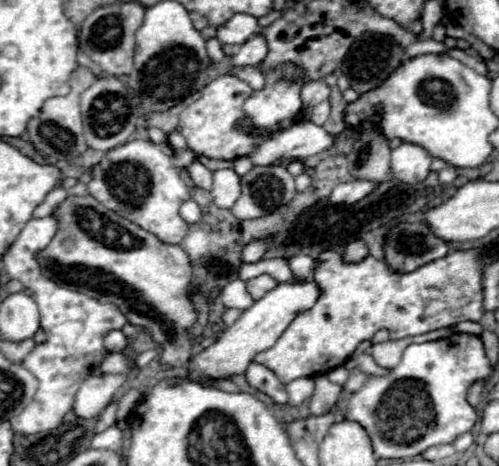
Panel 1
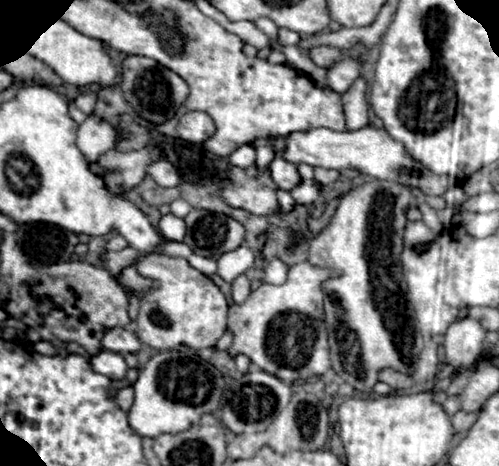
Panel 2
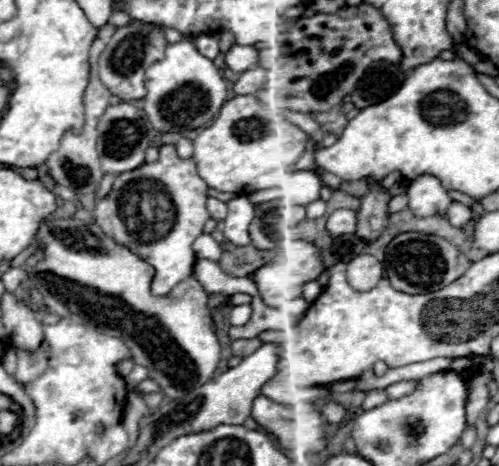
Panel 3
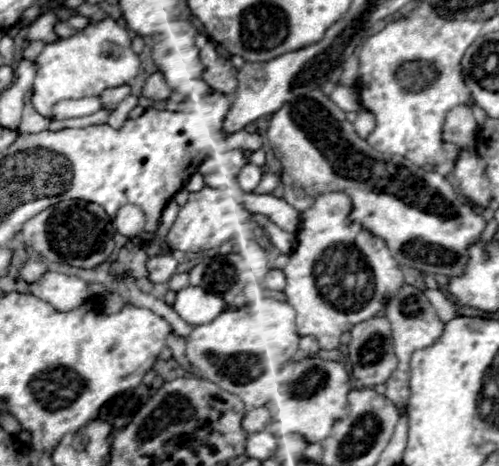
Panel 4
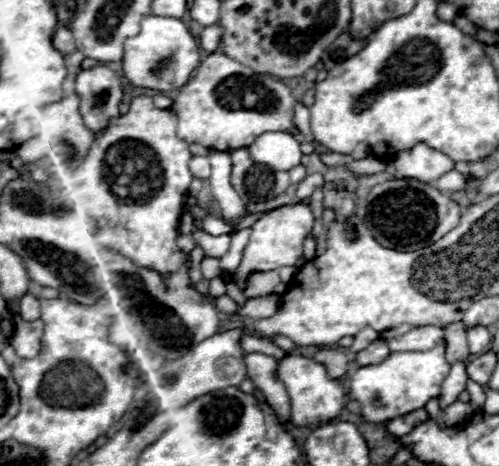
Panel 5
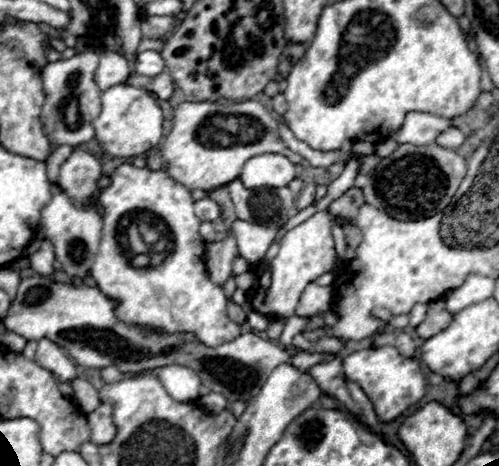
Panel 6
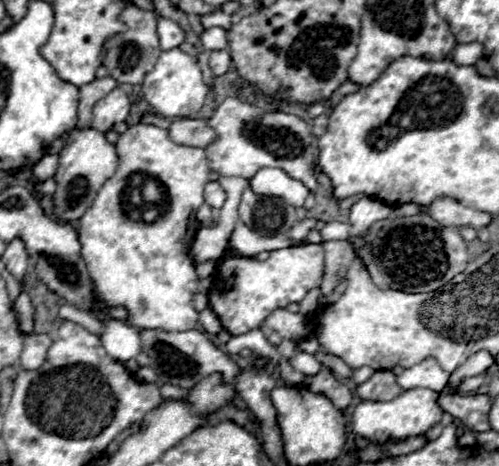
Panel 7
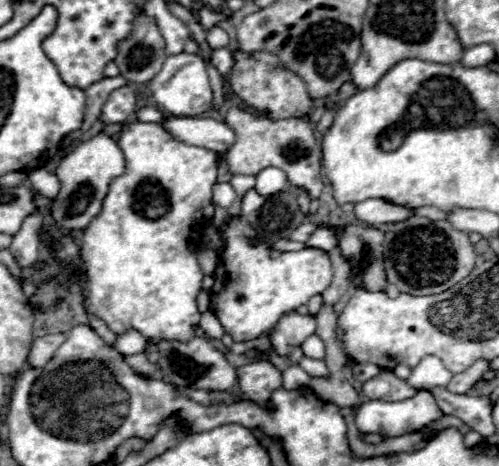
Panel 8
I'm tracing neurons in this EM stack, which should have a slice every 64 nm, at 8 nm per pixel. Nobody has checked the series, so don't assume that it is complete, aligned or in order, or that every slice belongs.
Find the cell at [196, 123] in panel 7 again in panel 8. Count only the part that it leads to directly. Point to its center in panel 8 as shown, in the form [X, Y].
[218, 137]

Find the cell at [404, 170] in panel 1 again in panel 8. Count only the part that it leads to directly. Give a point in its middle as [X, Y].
[473, 221]

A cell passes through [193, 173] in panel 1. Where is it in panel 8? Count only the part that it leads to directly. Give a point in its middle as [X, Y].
[224, 194]

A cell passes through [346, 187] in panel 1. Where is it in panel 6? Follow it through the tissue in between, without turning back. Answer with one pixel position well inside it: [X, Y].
[307, 198]

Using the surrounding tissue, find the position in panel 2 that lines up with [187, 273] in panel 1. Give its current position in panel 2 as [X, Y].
[321, 238]

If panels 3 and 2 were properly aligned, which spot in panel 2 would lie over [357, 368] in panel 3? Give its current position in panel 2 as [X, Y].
[272, 67]

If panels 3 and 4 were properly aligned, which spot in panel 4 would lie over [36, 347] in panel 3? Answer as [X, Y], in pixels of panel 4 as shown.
[454, 140]

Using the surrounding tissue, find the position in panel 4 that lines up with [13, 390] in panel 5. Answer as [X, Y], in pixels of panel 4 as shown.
[474, 73]

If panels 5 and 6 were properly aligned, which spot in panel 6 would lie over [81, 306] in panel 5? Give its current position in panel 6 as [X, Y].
[136, 376]

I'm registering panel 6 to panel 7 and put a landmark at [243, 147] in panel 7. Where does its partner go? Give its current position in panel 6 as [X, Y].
[215, 153]

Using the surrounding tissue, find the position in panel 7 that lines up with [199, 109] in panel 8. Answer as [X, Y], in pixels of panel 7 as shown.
[192, 110]

